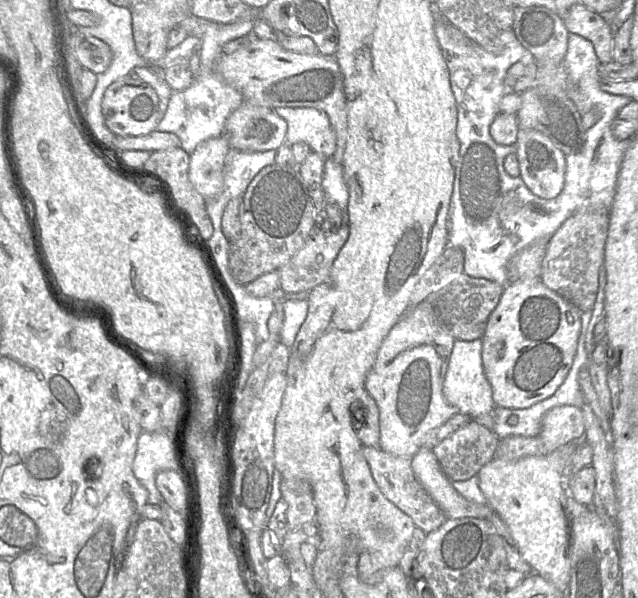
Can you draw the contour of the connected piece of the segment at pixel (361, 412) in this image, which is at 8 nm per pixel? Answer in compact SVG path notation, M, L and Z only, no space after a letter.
M367 390L352 404L351 413L361 443L380 448L379 409Z

